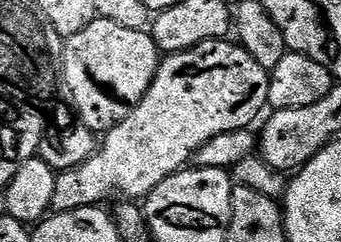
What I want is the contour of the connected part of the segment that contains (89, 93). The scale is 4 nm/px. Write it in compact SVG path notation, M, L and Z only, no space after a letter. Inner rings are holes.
M100 18L92 20L79 34L68 37L64 44L65 61L60 61L59 68L63 73L63 88L73 99L76 119L80 123L82 120L88 131L104 134L143 102L157 73L157 44L148 31L131 30Z

